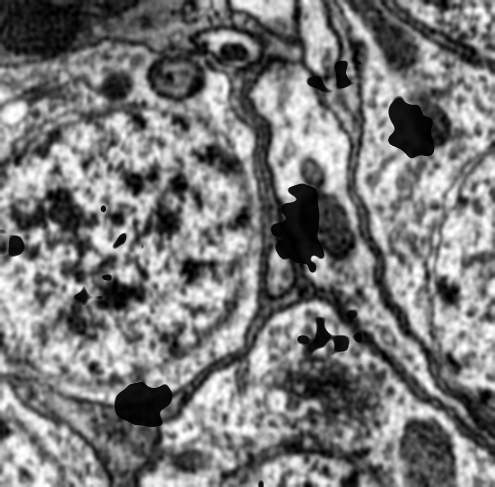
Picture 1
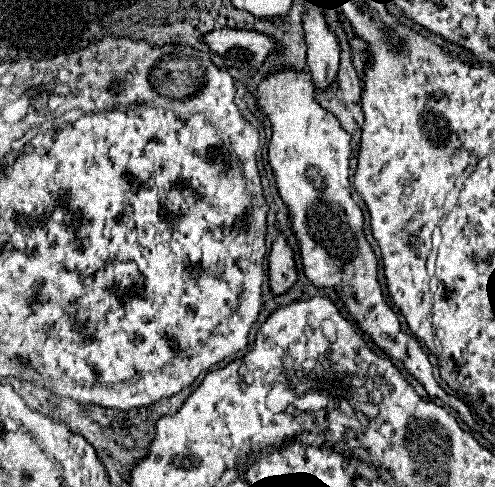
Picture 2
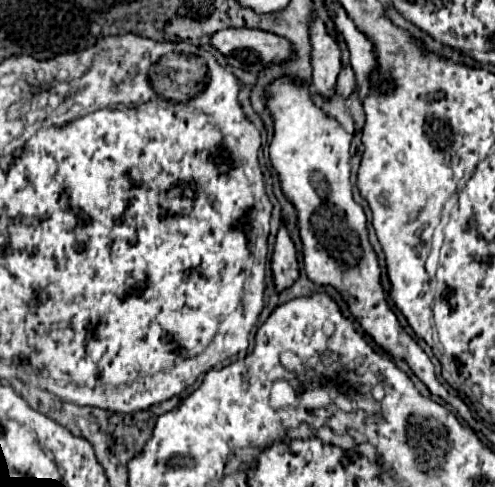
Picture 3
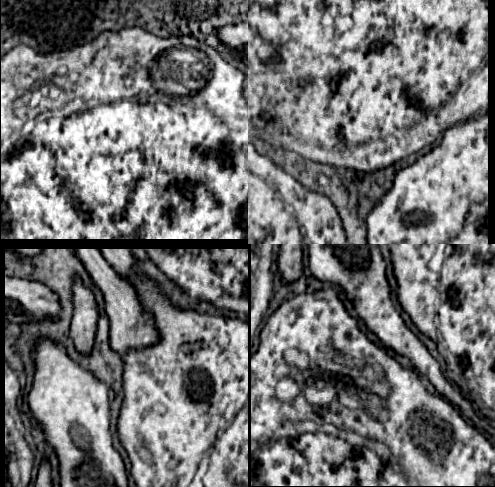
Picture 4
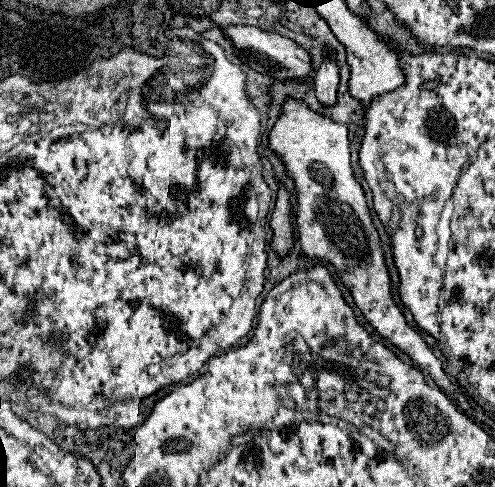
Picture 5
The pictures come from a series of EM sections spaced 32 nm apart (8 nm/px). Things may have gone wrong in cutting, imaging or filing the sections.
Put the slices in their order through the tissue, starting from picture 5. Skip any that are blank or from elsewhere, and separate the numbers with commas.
5, 4, 3, 2, 1

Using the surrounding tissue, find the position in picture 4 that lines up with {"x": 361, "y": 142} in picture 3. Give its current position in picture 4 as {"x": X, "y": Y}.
{"x": 118, "y": 391}

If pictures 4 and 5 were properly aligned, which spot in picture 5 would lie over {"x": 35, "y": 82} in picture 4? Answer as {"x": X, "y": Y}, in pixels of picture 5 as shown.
{"x": 25, "y": 110}

